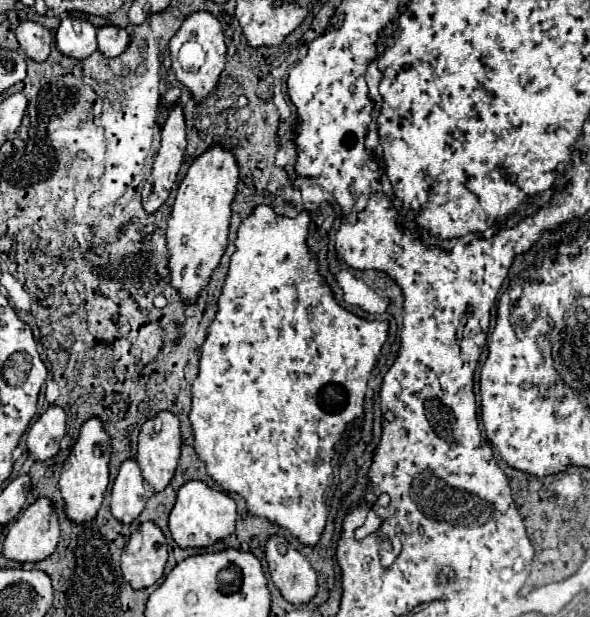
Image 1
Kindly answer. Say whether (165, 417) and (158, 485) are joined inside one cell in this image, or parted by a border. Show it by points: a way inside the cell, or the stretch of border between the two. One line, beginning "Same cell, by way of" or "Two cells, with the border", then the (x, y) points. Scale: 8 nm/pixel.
Same cell, by way of (169, 450), (156, 470)

